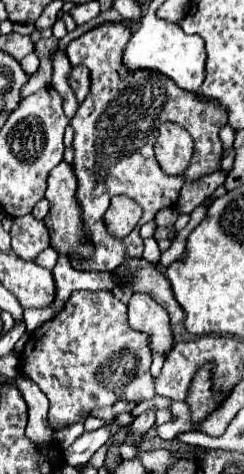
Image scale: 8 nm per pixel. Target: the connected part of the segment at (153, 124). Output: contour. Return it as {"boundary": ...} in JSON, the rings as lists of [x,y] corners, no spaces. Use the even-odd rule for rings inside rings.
{"boundary":[[[131,20],[105,22],[75,38],[67,46],[71,64],[83,64],[91,70],[91,90],[77,114],[71,118],[71,126],[75,130],[75,176],[79,180],[77,200],[83,208],[85,230],[95,242],[93,258],[71,258],[73,268],[79,270],[111,272],[127,254],[141,256],[143,240],[139,236],[139,228],[153,220],[161,208],[173,208],[177,204],[183,182],[219,170],[219,158],[223,152],[219,130],[227,124],[227,114],[221,102],[201,100],[195,92],[181,90],[171,78],[165,78],[165,74],[153,74],[153,70],[135,70],[133,74],[125,74],[121,54],[125,52],[125,42],[129,42],[129,34],[133,32],[131,28]],[[165,122],[177,122],[181,128],[189,130],[195,142],[189,166],[177,176],[165,174],[155,160],[153,146],[157,140],[157,130]],[[119,194],[129,196],[143,208],[139,224],[125,238],[113,238],[103,220],[107,208],[111,206],[111,198]]]}

